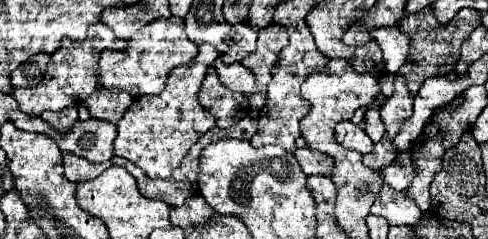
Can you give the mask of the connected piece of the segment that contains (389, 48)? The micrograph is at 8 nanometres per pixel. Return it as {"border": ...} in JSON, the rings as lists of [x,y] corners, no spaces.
{"border":[[[397,26],[391,28],[375,28],[369,32],[373,40],[381,46],[383,50],[383,62],[389,74],[397,74],[397,70],[403,66],[407,58],[407,48],[409,48],[409,36],[399,32]]]}

